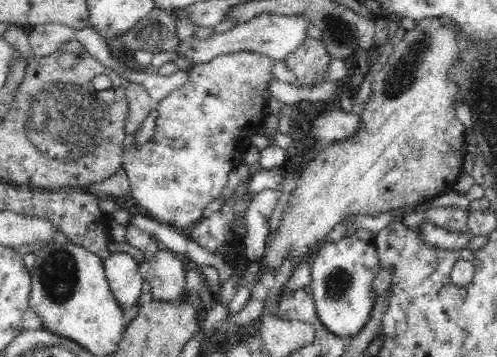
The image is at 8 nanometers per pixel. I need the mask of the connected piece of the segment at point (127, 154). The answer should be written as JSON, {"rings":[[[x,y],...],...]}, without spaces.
{"rings":[[[233,52],[233,54],[223,54],[223,56],[217,56],[205,64],[197,64],[189,70],[189,80],[173,90],[172,94],[169,94],[158,106],[157,112],[158,117],[156,118],[156,125],[154,133],[145,144],[137,145],[136,147],[127,146],[124,148],[122,154],[122,165],[127,171],[127,177],[129,177],[129,190],[135,200],[143,208],[146,208],[149,216],[159,218],[161,222],[174,227],[175,229],[189,228],[196,225],[201,219],[203,219],[203,210],[207,208],[207,204],[215,202],[223,193],[223,188],[227,186],[229,182],[229,172],[233,168],[239,166],[243,162],[243,152],[249,145],[250,137],[257,133],[268,114],[268,103],[267,100],[271,96],[269,93],[268,82],[274,77],[273,76],[273,65],[274,61],[268,56],[262,54],[256,54],[256,52]]]}

